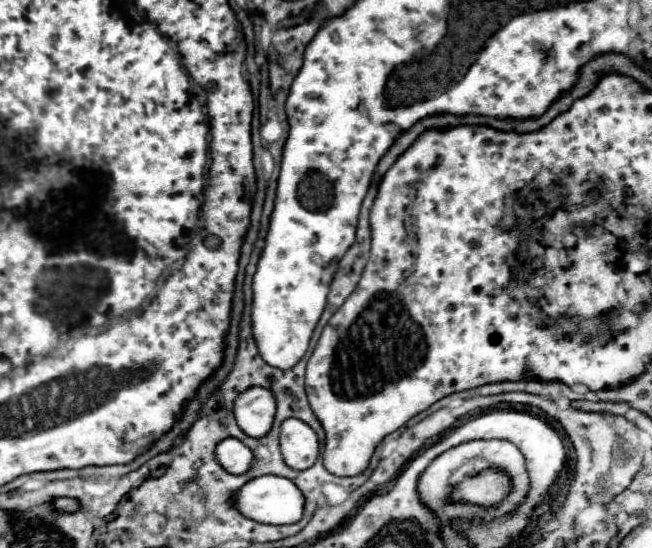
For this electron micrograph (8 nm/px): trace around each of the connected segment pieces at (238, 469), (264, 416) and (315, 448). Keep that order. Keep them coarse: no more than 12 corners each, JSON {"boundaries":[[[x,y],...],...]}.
{"boundaries":[[[234,437],[218,443],[216,457],[232,475],[248,473],[250,447]],[[250,387],[234,401],[248,437],[268,435],[276,415],[274,393]],[[300,419],[282,423],[286,465],[310,469],[320,451],[316,433]]]}

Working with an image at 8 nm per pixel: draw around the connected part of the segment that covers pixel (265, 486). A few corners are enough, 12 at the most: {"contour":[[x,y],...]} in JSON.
{"contour":[[264,475],[238,491],[242,515],[298,523],[304,495],[290,479]]}

